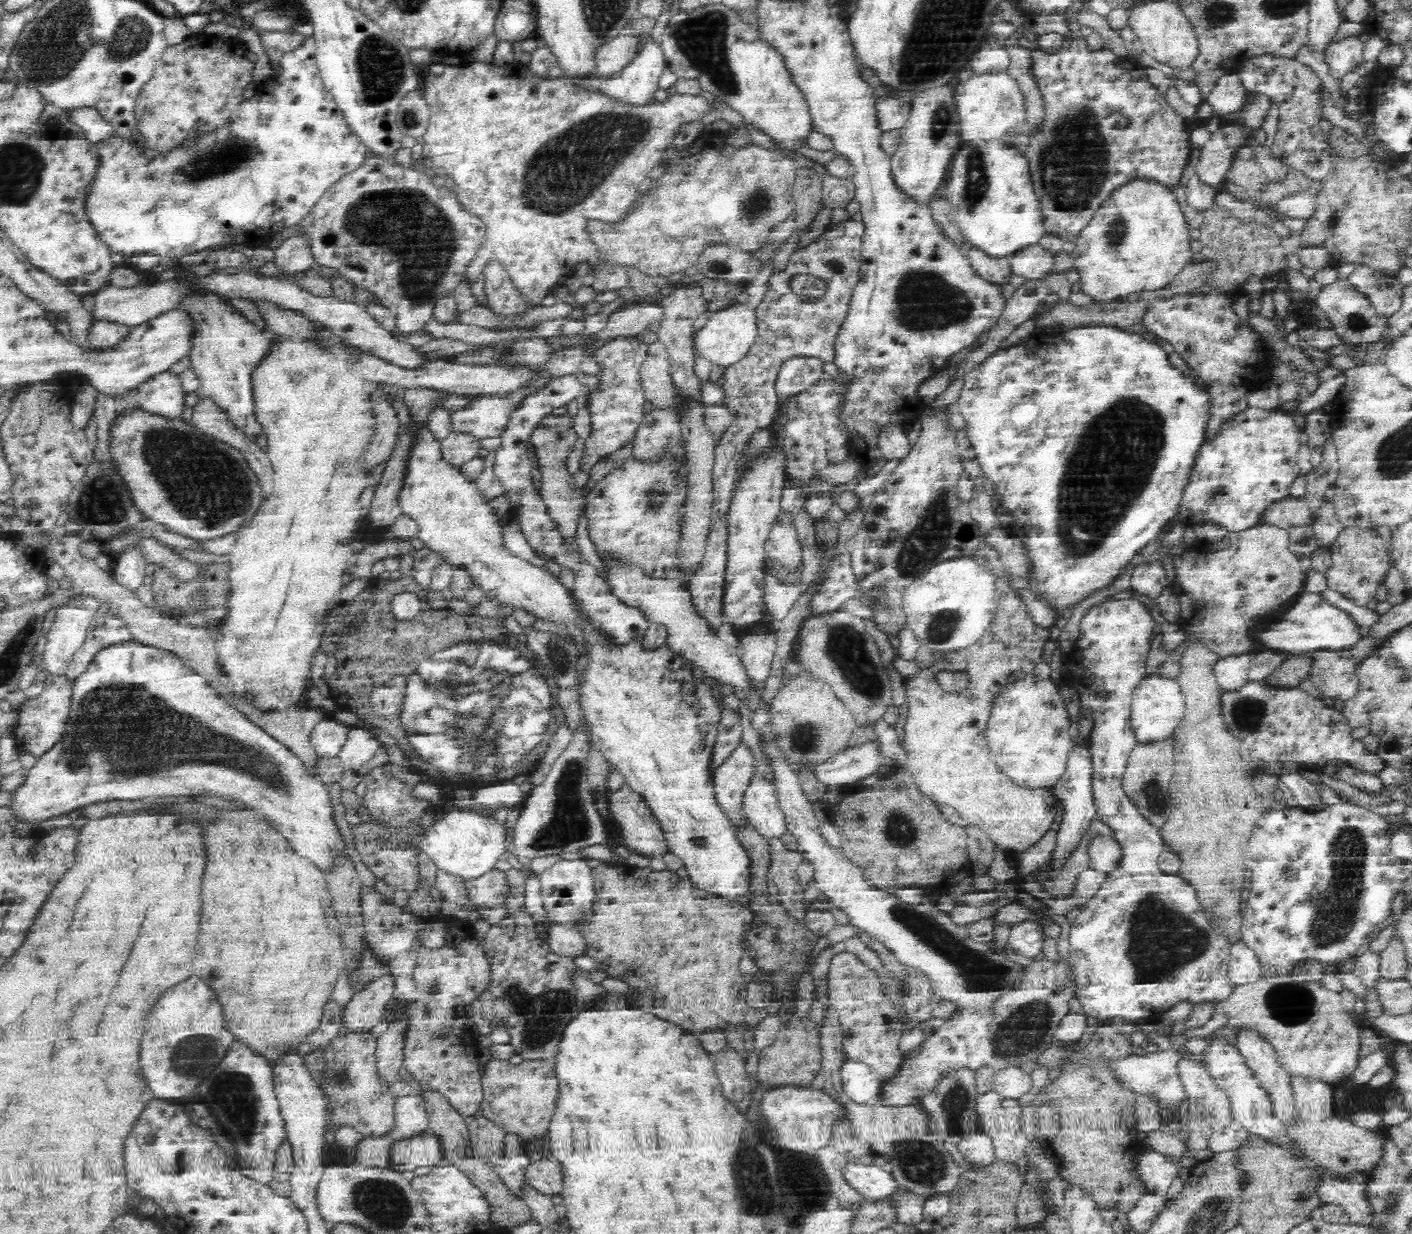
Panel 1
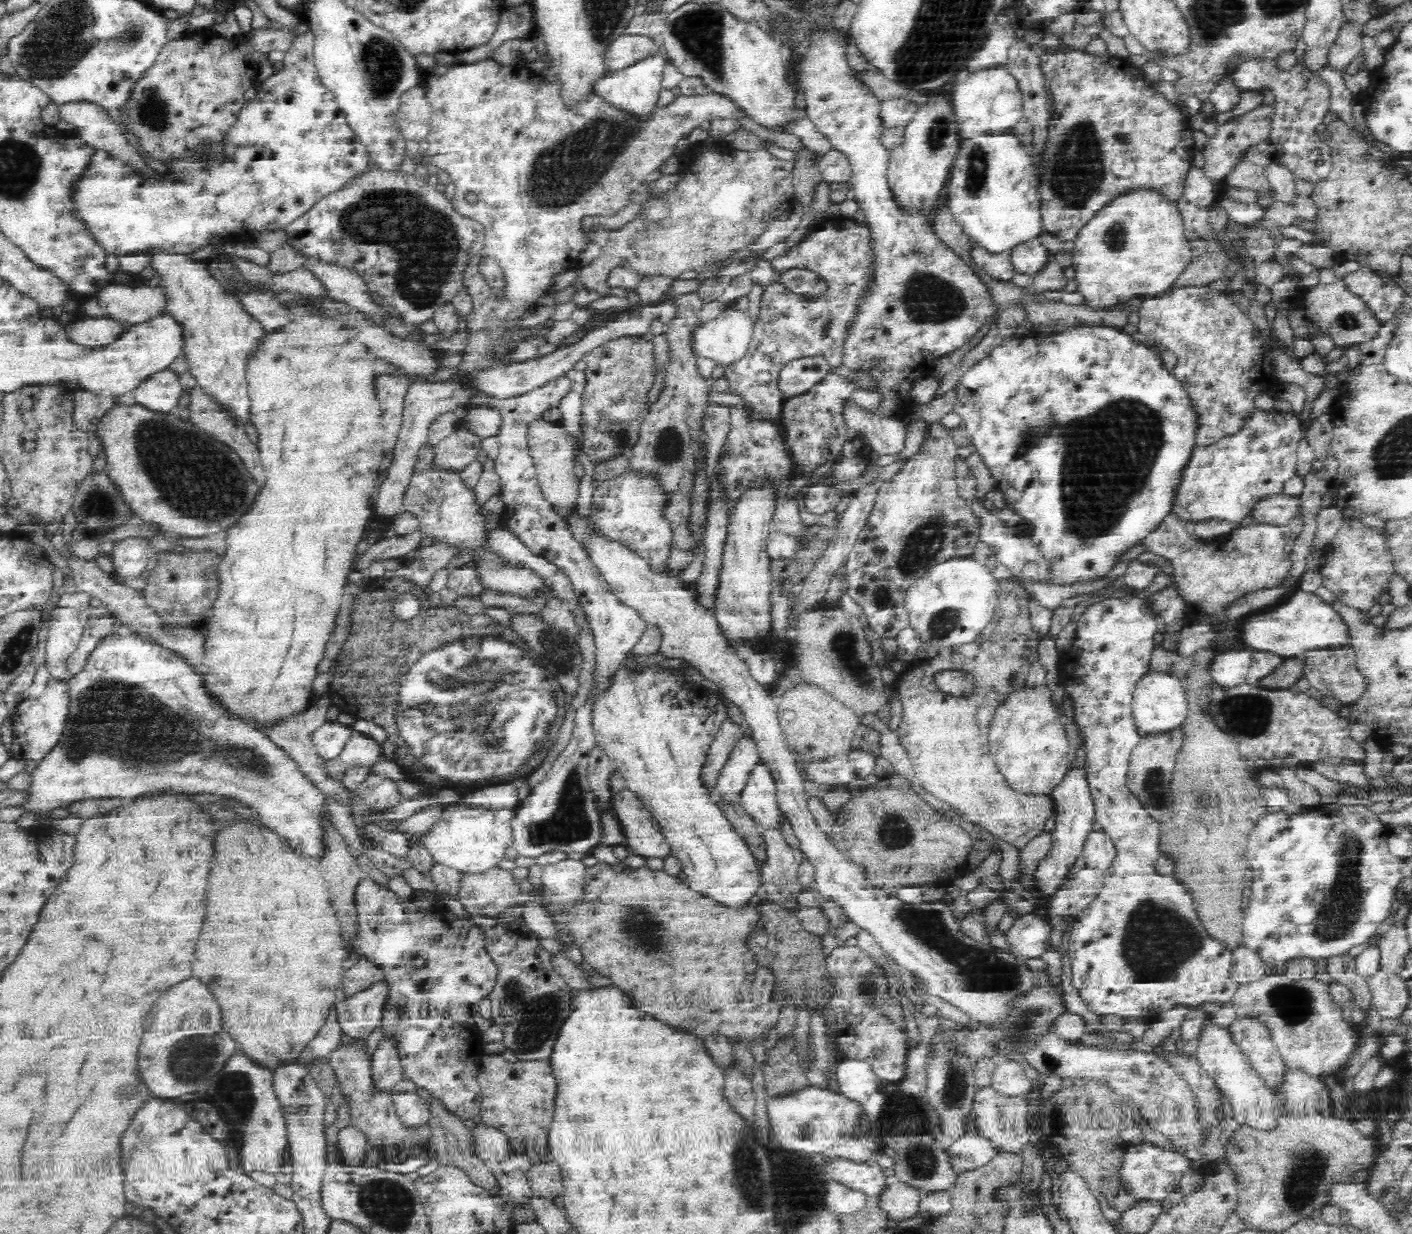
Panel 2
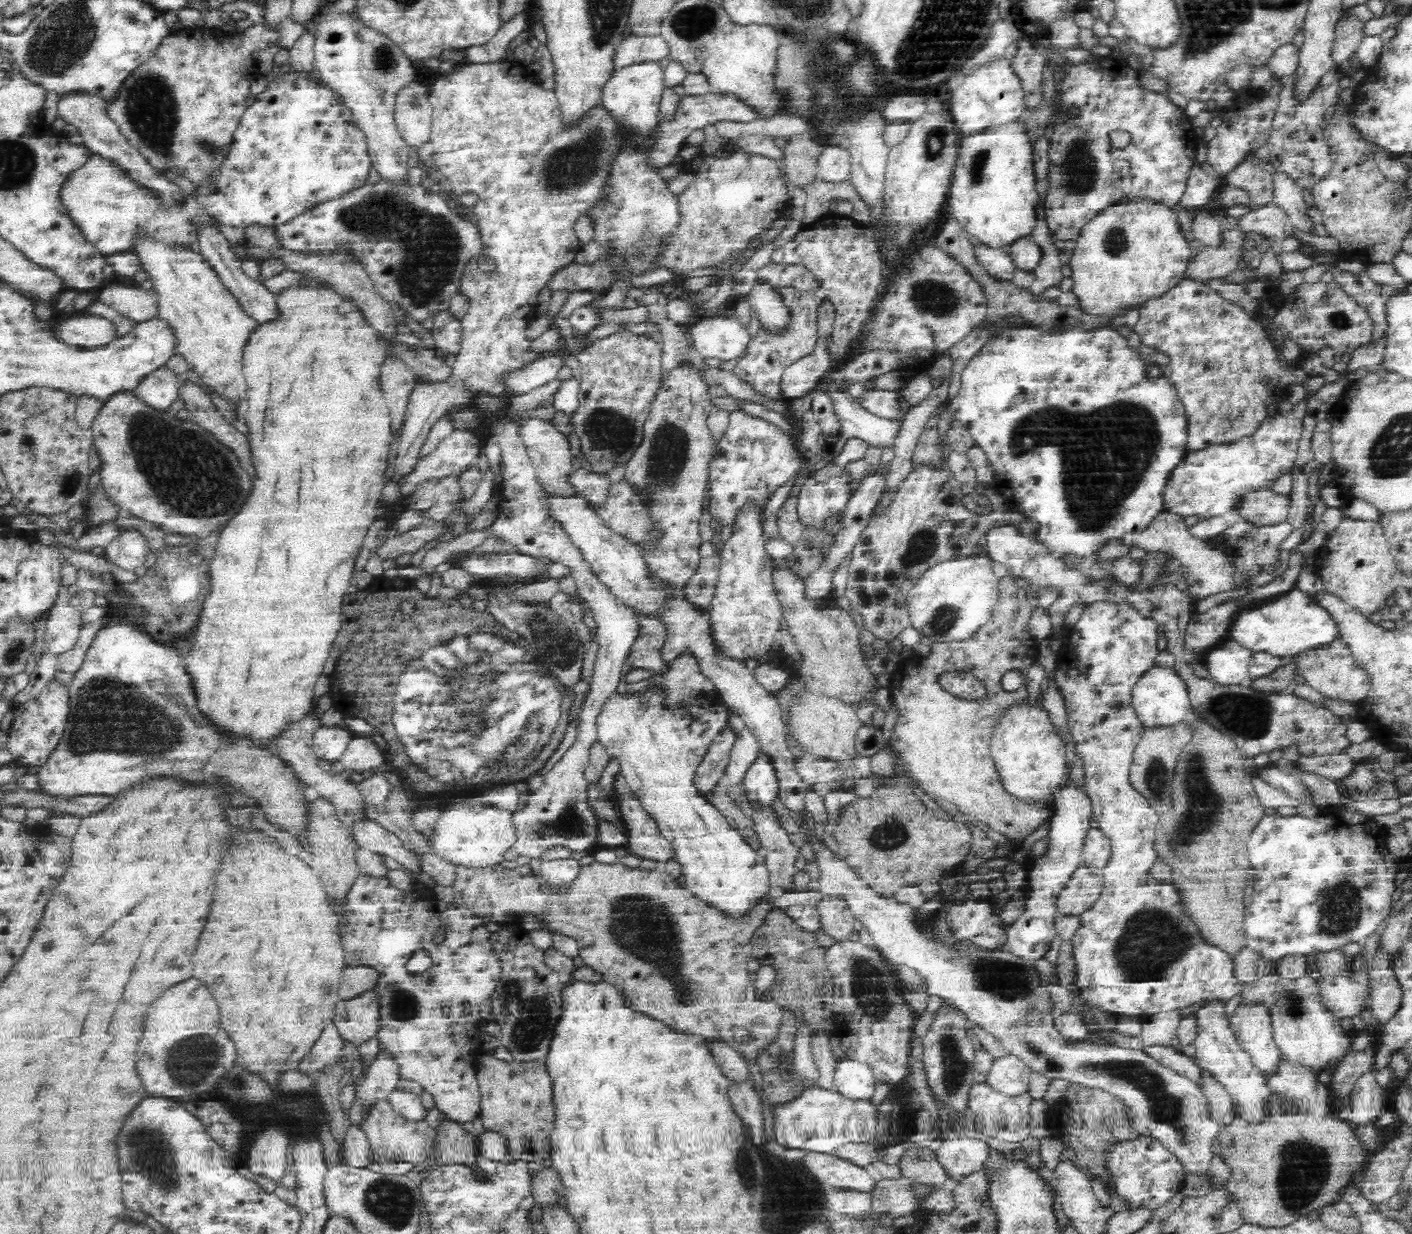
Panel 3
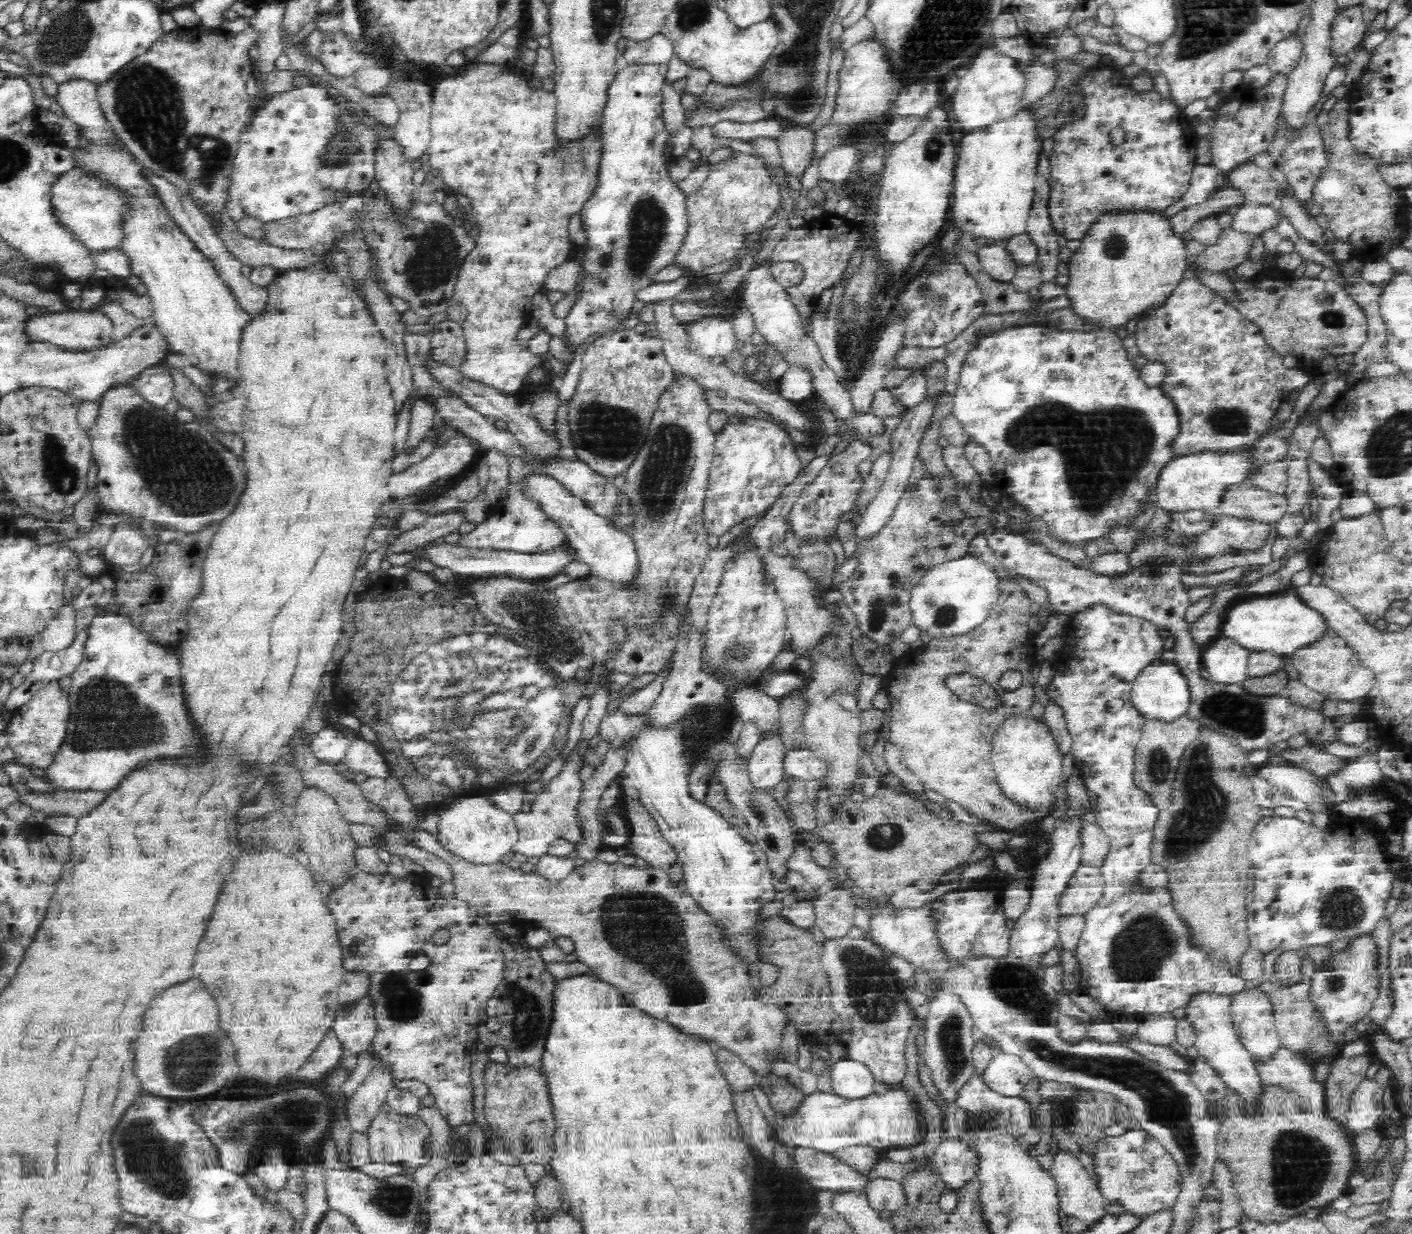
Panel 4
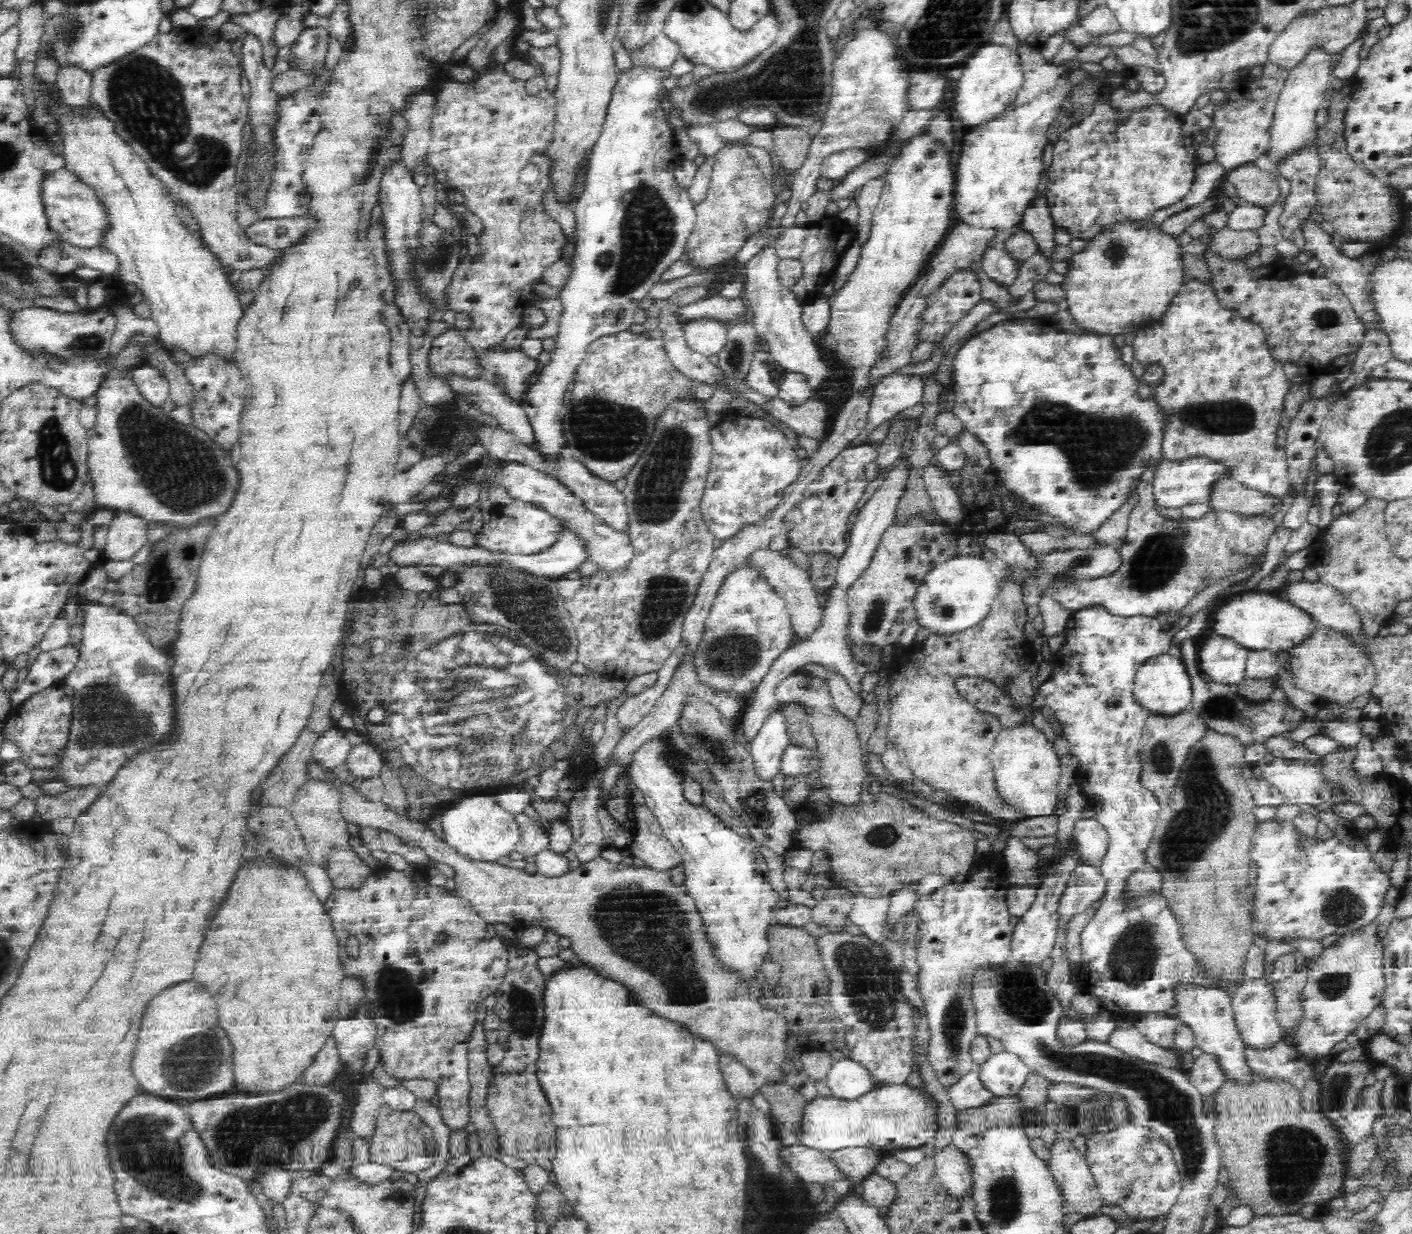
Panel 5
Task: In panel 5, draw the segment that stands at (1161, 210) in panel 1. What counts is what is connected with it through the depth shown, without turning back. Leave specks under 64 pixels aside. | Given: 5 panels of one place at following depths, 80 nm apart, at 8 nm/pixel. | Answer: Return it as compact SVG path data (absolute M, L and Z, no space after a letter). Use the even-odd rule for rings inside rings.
M1151 218L1140 219L1139 221L1128 219L1124 222L1106 225L1100 233L1088 239L1088 244L1084 246L1082 252L1074 253L1072 258L1068 260L1069 267L1064 274L1062 284L1060 284L1065 292L1065 307L1072 313L1072 317L1076 319L1078 325L1086 328L1087 332L1093 332L1094 334L1110 334L1112 336L1120 334L1126 336L1131 332L1135 333L1135 330L1140 329L1140 326L1152 322L1153 319L1160 318L1160 315L1167 309L1168 303L1172 300L1172 297L1177 293L1180 285L1187 279L1184 274L1182 248L1183 247L1178 244L1177 238L1173 238L1170 233L1162 229L1162 225L1152 221Z

